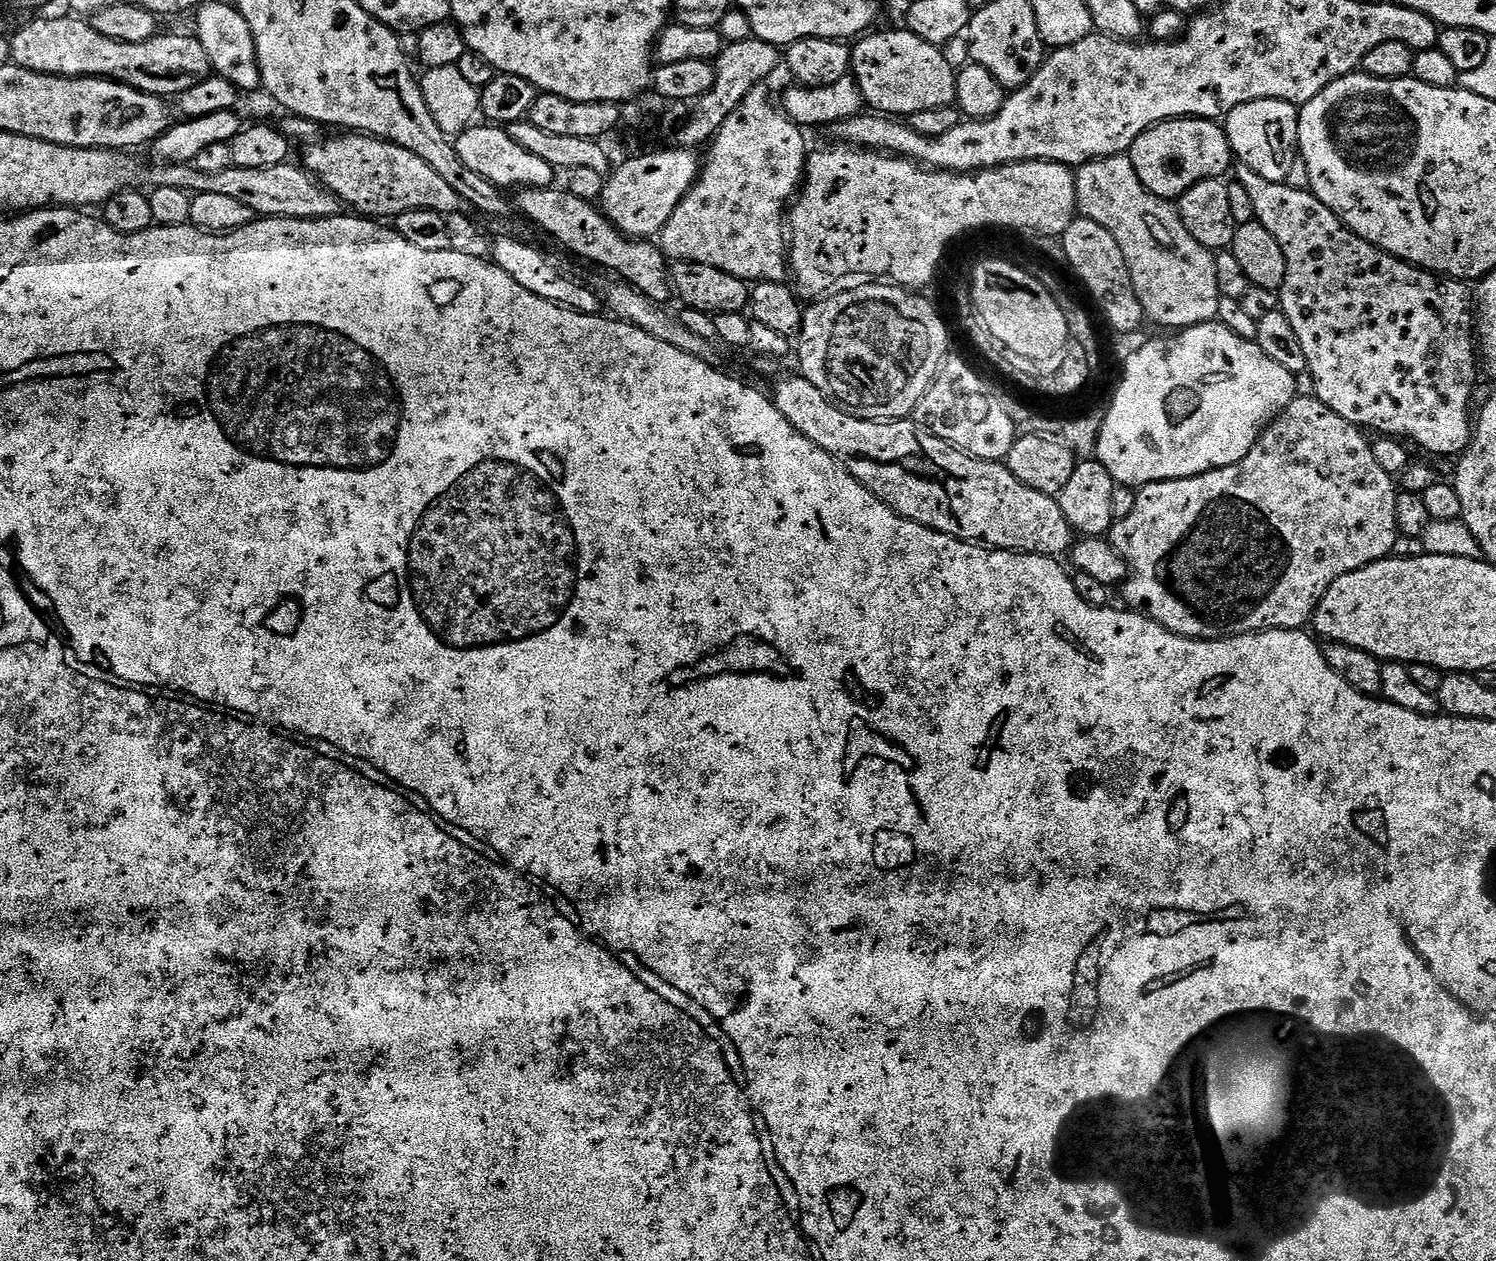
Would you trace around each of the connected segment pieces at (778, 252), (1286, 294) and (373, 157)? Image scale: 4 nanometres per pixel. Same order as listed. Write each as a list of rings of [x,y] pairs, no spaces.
[[[758,86],[754,90],[750,90],[750,94],[746,94],[746,98],[742,98],[742,102],[730,114],[730,118],[726,118],[726,122],[722,122],[722,126],[712,137],[710,147],[707,149],[707,151],[709,150],[708,157],[706,155],[703,157],[696,184],[680,199],[674,214],[670,214],[670,222],[666,222],[663,232],[660,233],[658,244],[664,255],[673,261],[689,260],[706,266],[714,266],[718,270],[726,270],[726,274],[734,274],[739,280],[745,282],[785,283],[790,276],[790,244],[786,239],[786,209],[793,203],[794,194],[799,193],[802,187],[804,165],[808,163],[810,155],[810,147],[808,148],[807,142],[804,141],[804,136],[806,136],[805,129],[801,128],[796,121],[791,120],[783,106],[778,103],[777,97],[776,100],[772,97],[768,86]]]
[[[1243,166],[1237,167],[1235,172],[1235,179],[1242,186],[1246,186],[1250,193],[1250,202],[1254,202],[1256,220],[1266,226],[1266,230],[1270,230],[1270,234],[1278,238],[1278,246],[1282,246],[1282,254],[1286,258],[1286,278],[1278,290],[1278,308],[1286,314],[1290,326],[1294,326],[1294,334],[1298,334],[1298,342],[1306,353],[1307,372],[1316,383],[1316,399],[1330,406],[1334,414],[1346,418],[1346,422],[1355,424],[1361,430],[1373,428],[1376,434],[1384,438],[1413,440],[1418,447],[1425,448],[1436,456],[1456,458],[1464,453],[1472,442],[1474,431],[1474,420],[1473,417],[1468,417],[1468,411],[1472,408],[1472,391],[1476,388],[1476,364],[1478,368],[1478,344],[1474,339],[1474,296],[1469,285],[1465,281],[1429,272],[1426,268],[1418,268],[1415,264],[1408,264],[1405,260],[1391,256],[1389,252],[1375,248],[1358,233],[1351,232],[1311,191],[1291,188],[1287,182],[1275,184],[1262,178],[1262,174],[1254,174],[1254,170]]]
[[[336,134],[329,140],[317,139],[304,152],[303,167],[311,172],[343,205],[365,218],[394,218],[406,210],[433,208],[449,214],[465,207],[464,199],[446,183],[446,178],[418,154],[410,154],[397,144],[367,134]]]

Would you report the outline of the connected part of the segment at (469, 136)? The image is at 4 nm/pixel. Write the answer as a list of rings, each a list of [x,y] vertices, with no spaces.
[[[481,123],[481,128],[477,126],[467,127],[460,135],[455,137],[456,153],[474,174],[482,174],[492,184],[507,186],[516,184],[525,188],[551,188],[553,187],[554,169],[550,162],[542,162],[535,154],[530,154],[523,146],[518,146],[514,138],[503,127],[493,126],[491,123]]]

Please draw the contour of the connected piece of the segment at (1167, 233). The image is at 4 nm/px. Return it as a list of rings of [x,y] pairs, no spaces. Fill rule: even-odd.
[[[1121,154],[1118,156],[1107,156],[1105,160],[1091,160],[1089,164],[1081,164],[1075,169],[1076,173],[1076,207],[1080,216],[1088,216],[1094,222],[1098,222],[1098,226],[1106,226],[1106,230],[1110,230],[1110,234],[1114,234],[1114,242],[1118,242],[1118,246],[1122,250],[1122,254],[1126,258],[1126,266],[1130,270],[1130,278],[1134,290],[1138,294],[1138,302],[1142,302],[1142,310],[1145,317],[1149,321],[1153,320],[1156,324],[1161,324],[1164,330],[1179,330],[1181,328],[1189,328],[1195,324],[1207,324],[1216,320],[1218,314],[1218,306],[1220,305],[1220,291],[1218,290],[1218,278],[1214,278],[1214,256],[1209,249],[1203,248],[1198,242],[1194,242],[1194,238],[1190,238],[1190,234],[1186,230],[1186,226],[1182,226],[1179,211],[1169,201],[1161,200],[1159,196],[1155,196],[1153,192],[1148,192],[1146,186],[1142,186],[1142,182],[1138,178],[1138,174],[1132,165],[1131,155]]]

